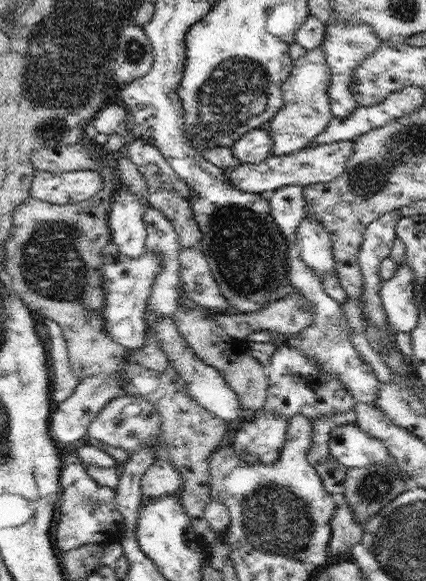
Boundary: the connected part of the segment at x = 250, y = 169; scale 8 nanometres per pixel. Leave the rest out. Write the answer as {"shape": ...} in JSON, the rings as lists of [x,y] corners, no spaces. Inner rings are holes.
{"shape":[[[352,141],[323,143],[317,147],[305,147],[301,151],[285,154],[282,157],[271,155],[261,163],[239,163],[239,166],[225,168],[225,175],[231,185],[241,191],[251,193],[272,194],[275,190],[289,185],[313,185],[313,183],[329,183],[337,179],[345,170],[345,164],[353,152]]]}

